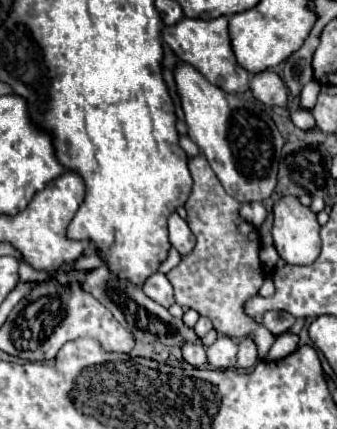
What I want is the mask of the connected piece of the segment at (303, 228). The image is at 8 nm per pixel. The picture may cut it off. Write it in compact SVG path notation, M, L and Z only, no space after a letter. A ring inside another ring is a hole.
M289 194L273 204L273 216L275 216L275 222L271 232L273 232L273 240L279 256L287 264L313 264L321 250L321 238L319 238L321 226L317 222L317 214L311 212L311 208L303 206L297 196Z

